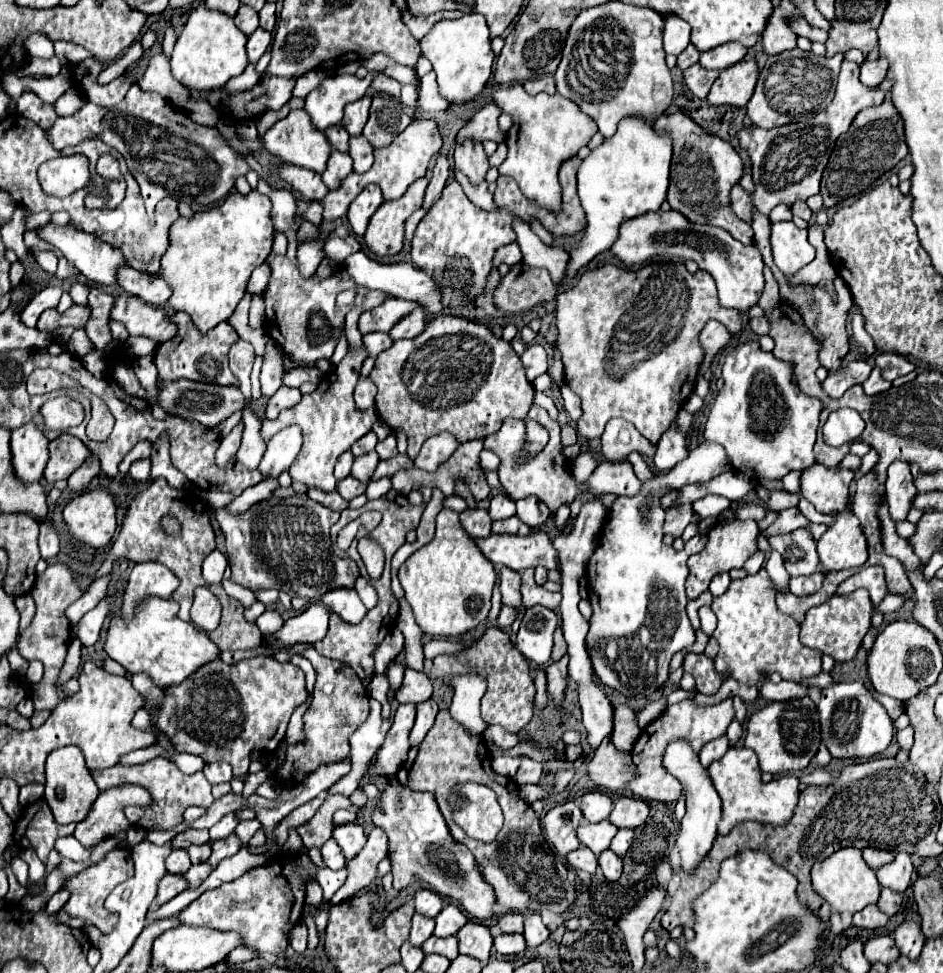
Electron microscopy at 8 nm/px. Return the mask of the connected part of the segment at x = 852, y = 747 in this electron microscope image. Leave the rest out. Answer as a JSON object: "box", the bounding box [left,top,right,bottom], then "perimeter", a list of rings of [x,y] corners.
{"box":[818,681,894,757],"perimeter":[[[842,681],[832,683],[830,687],[822,689],[822,699],[818,703],[820,725],[822,725],[822,739],[830,749],[832,757],[874,757],[882,753],[894,735],[892,719],[888,717],[886,709],[870,695],[862,681]]]}

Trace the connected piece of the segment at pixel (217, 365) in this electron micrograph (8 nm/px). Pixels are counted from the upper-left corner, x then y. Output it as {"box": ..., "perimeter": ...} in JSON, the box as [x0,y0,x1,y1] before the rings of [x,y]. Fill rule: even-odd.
{"box":[156,313,240,385],"perimeter":[[[176,313],[174,323],[178,325],[178,337],[174,341],[166,341],[158,347],[156,351],[156,367],[158,367],[158,377],[164,381],[174,381],[174,379],[190,379],[190,381],[206,381],[214,385],[240,385],[240,381],[232,375],[228,367],[228,349],[230,345],[238,339],[236,331],[228,325],[216,325],[210,333],[200,333],[194,323],[186,317],[186,313]]]}

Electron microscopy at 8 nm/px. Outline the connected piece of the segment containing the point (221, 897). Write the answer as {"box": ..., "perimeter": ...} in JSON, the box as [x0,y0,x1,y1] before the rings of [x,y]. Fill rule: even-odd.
{"box":[178,855,312,955],"perimeter":[[[308,855],[272,857],[272,861],[266,867],[252,869],[236,881],[222,883],[220,887],[206,891],[192,905],[188,905],[178,917],[182,917],[184,925],[212,927],[218,931],[238,931],[244,939],[244,945],[260,953],[278,955],[288,947],[288,933],[300,919],[300,909],[292,909],[294,901],[302,897],[302,905],[304,905],[304,891],[308,881],[298,875],[294,879],[284,877],[286,873],[294,873],[294,869],[288,869],[288,865],[294,867],[296,863],[304,863],[308,867],[312,865]],[[294,913],[296,913],[296,919],[292,919]],[[286,921],[288,921],[288,929],[286,929]]]}

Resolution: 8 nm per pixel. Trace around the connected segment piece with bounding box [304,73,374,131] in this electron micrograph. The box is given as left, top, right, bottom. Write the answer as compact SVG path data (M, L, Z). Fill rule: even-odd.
M370 73L366 79L358 79L356 75L332 75L326 77L320 87L308 93L306 97L306 113L316 129L326 131L332 125L342 121L342 111L348 103L358 101L366 89L370 87L374 75Z

